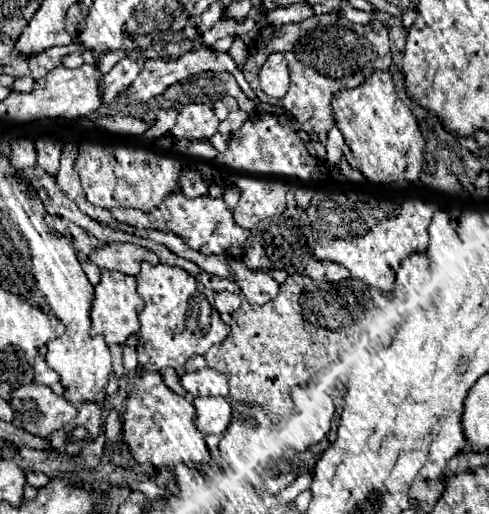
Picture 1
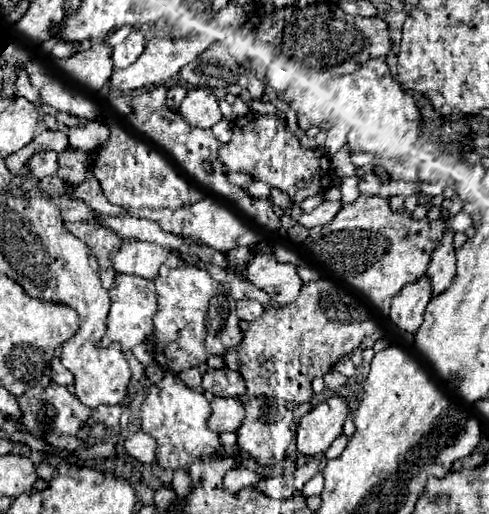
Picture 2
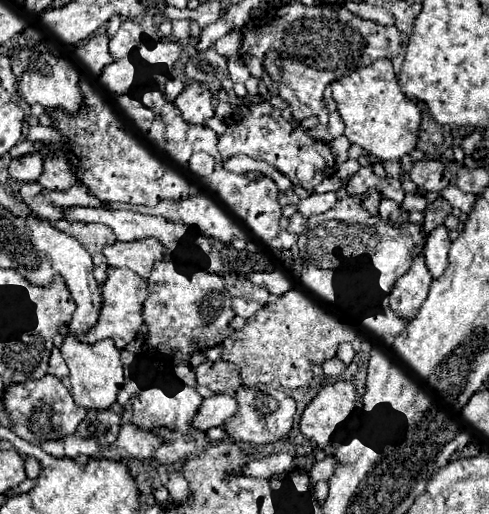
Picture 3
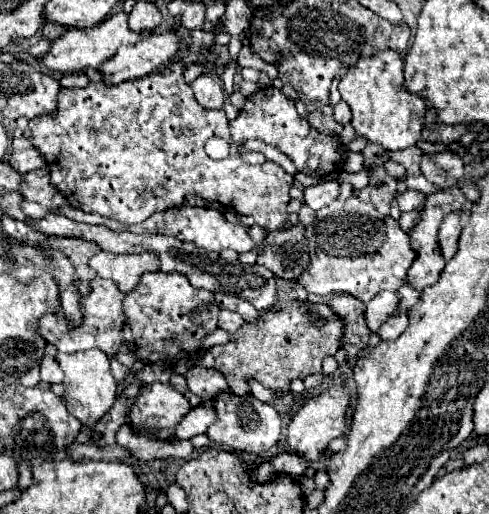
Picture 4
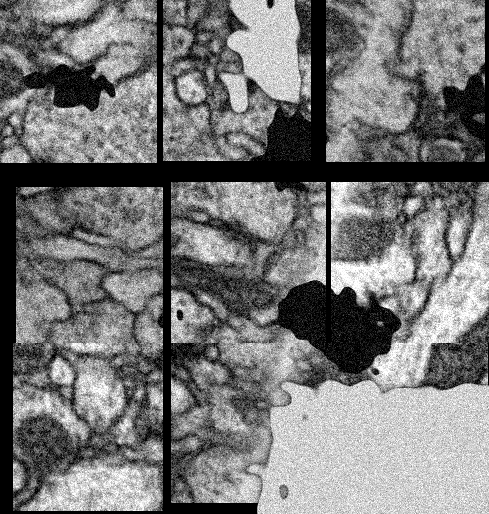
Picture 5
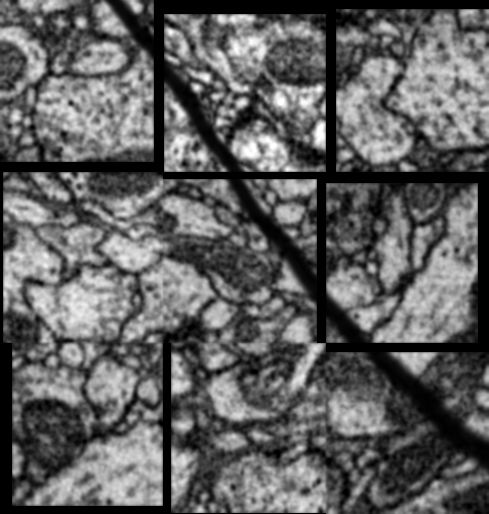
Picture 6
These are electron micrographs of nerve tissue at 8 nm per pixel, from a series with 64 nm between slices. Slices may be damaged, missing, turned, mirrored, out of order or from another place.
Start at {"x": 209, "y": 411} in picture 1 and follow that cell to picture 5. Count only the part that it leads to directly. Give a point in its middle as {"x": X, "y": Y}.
{"x": 181, "y": 427}

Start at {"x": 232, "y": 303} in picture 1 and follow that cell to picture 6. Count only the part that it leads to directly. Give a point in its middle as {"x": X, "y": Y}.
{"x": 217, "y": 316}

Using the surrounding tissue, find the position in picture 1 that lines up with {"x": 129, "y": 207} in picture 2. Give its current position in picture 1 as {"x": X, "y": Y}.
{"x": 106, "y": 204}

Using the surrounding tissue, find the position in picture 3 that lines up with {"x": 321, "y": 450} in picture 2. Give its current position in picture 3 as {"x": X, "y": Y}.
{"x": 322, "y": 439}

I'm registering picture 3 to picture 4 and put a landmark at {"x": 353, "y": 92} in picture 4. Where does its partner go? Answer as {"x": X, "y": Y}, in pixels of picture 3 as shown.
{"x": 345, "y": 101}

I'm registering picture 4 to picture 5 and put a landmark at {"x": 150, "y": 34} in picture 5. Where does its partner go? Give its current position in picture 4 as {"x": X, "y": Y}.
{"x": 159, "y": 36}

